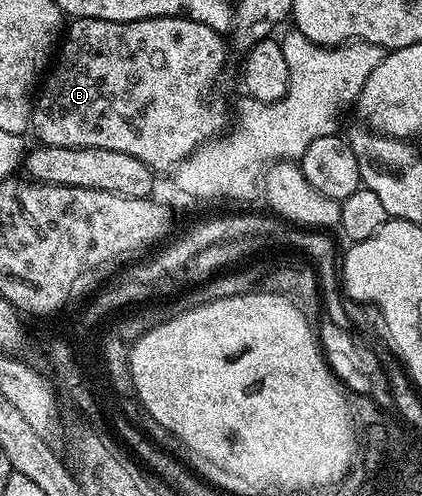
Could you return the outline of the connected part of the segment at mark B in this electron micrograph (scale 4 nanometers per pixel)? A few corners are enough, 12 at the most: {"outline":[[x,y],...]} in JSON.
{"outline":[[71,20],[29,128],[170,171],[227,128],[223,34]]}

